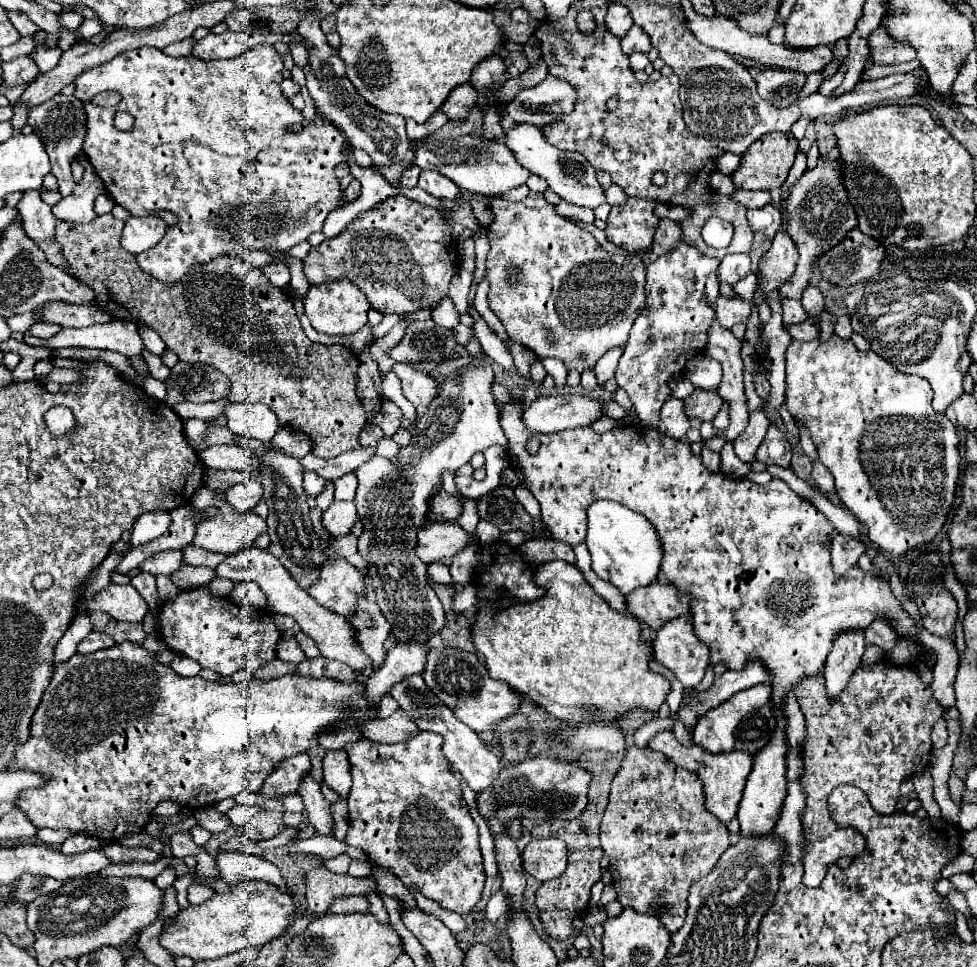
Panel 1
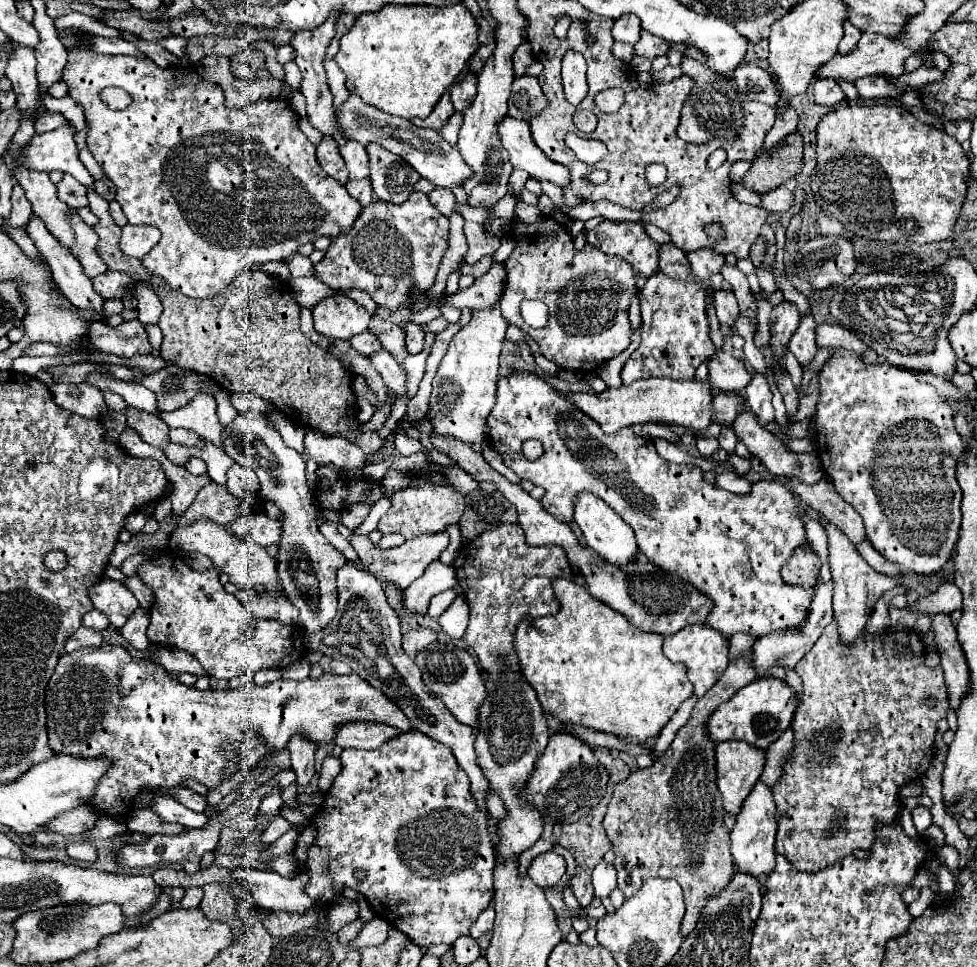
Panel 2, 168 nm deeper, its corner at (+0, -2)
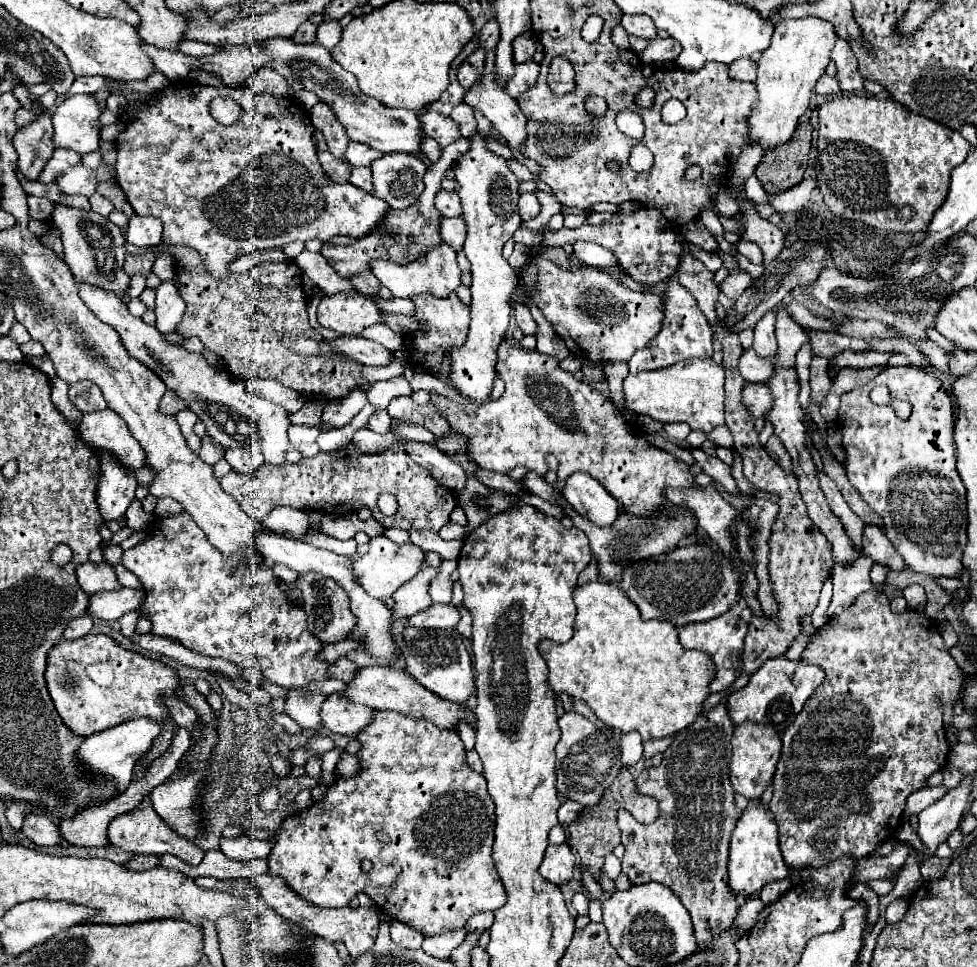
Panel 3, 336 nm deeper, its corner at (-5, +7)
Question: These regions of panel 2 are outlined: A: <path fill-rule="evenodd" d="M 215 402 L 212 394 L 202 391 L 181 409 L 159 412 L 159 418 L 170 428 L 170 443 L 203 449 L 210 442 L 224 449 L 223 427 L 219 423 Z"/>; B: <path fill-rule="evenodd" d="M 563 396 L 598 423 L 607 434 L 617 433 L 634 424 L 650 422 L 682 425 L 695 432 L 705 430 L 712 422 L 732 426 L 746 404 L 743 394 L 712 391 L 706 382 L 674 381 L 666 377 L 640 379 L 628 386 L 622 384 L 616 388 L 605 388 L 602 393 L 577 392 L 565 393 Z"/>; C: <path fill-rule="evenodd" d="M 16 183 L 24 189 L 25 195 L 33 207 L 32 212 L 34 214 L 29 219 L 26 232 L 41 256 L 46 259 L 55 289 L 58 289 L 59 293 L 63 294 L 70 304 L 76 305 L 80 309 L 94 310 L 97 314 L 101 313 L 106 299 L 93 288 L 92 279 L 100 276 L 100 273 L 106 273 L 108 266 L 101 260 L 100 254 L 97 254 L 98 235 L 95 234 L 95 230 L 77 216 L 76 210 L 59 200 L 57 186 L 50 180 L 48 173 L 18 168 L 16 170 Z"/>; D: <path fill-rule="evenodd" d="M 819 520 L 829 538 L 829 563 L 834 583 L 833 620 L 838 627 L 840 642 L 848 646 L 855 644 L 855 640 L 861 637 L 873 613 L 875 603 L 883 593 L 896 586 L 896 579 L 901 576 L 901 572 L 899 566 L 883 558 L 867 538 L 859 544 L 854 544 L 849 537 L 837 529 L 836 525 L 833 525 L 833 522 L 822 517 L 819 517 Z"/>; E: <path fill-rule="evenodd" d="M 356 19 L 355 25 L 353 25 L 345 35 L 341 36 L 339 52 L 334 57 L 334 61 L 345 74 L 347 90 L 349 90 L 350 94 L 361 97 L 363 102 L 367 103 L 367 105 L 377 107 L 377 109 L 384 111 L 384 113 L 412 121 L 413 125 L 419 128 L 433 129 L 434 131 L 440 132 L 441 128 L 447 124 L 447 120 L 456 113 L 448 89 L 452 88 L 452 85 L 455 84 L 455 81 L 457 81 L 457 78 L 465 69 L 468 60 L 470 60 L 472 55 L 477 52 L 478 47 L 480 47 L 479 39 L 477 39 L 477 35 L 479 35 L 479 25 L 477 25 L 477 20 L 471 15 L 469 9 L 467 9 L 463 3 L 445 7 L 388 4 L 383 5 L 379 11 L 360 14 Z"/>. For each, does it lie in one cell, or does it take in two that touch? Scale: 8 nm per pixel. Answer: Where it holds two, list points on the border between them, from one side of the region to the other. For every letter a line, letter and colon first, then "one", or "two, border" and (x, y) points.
A: two, border (170, 428), (182, 427), (194, 430), (207, 441)
B: two, border (715, 391), (711, 400), (713, 421)
C: two, border (34, 214), (42, 220), (45, 227), (78, 260), (83, 272), (91, 279)
D: two, border (856, 544), (856, 551), (872, 568), (896, 578)
E: two, border (447, 92), (424, 118), (416, 117), (411, 120)

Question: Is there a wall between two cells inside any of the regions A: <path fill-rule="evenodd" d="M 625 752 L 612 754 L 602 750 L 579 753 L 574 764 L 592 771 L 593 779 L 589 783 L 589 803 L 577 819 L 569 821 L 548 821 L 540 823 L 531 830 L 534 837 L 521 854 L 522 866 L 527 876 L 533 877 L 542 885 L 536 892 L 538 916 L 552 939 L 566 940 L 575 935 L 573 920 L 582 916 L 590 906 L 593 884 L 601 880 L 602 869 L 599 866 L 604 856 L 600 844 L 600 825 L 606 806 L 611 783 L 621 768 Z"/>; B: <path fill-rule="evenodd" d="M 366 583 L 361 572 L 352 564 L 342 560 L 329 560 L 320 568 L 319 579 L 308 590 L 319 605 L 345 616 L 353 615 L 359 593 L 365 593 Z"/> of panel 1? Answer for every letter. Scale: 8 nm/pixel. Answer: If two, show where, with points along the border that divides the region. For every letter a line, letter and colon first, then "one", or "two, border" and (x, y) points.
A: two, border (534, 838), (557, 836), (565, 843), (567, 850), (565, 869), (554, 878), (542, 882)
B: one

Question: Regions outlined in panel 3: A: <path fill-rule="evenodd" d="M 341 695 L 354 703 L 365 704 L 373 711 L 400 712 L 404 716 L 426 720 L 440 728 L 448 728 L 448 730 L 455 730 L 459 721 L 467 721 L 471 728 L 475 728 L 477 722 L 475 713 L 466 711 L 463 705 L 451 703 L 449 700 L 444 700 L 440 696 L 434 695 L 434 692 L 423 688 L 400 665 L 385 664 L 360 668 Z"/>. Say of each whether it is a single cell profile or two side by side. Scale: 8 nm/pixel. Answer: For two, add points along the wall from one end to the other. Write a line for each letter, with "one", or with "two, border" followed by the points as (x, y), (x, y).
A: one

